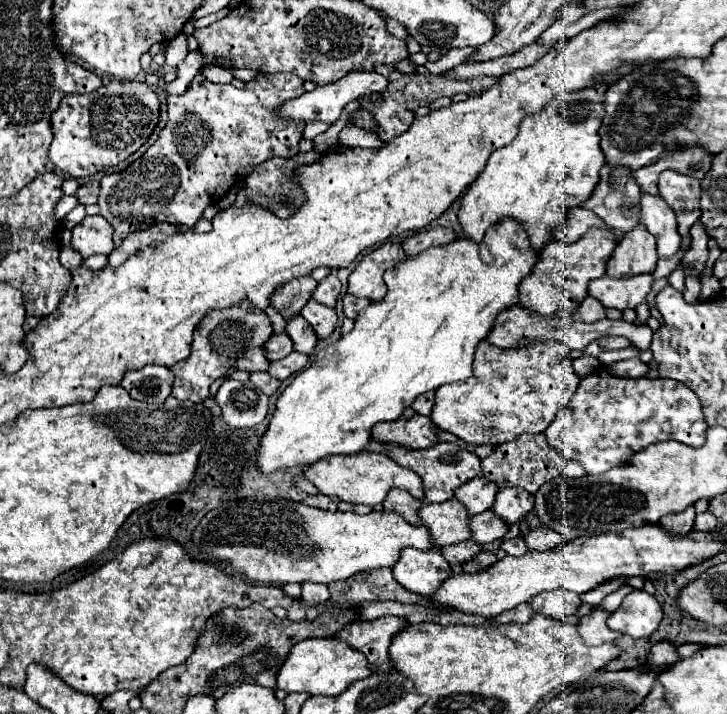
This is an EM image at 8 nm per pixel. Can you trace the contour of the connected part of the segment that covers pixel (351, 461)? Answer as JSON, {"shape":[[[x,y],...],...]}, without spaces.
{"shape":[[[360,452],[354,456],[328,456],[314,466],[308,466],[304,470],[304,476],[326,496],[336,496],[342,502],[352,502],[352,504],[368,504],[376,506],[382,504],[390,488],[402,488],[410,492],[414,498],[424,500],[424,488],[420,482],[420,476],[416,472],[410,472],[408,468],[396,464],[392,458],[376,452]]]}

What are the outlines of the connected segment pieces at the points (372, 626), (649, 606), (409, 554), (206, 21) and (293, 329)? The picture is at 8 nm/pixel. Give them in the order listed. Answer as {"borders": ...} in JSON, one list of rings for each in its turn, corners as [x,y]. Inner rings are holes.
{"borders":[[[[382,616],[372,622],[352,622],[352,626],[344,626],[336,634],[338,640],[346,642],[348,646],[360,650],[374,672],[384,674],[390,670],[388,666],[388,646],[394,634],[398,634],[406,626],[404,618],[396,616]]],[[[644,590],[630,592],[620,608],[610,614],[608,628],[630,638],[648,638],[662,620],[662,608],[656,598]]],[[[410,546],[402,550],[392,572],[400,586],[426,596],[432,594],[452,574],[452,570],[448,572],[448,562],[438,548],[416,550]]],[[[224,7],[222,10],[218,11],[217,13],[200,18],[194,23],[195,29],[206,27],[216,22],[217,20],[224,18],[229,12],[230,12],[230,8]]],[[[294,316],[288,324],[286,324],[286,332],[294,342],[294,350],[302,352],[302,354],[310,354],[318,342],[316,332],[312,330],[312,326],[302,318],[302,316]]]]}

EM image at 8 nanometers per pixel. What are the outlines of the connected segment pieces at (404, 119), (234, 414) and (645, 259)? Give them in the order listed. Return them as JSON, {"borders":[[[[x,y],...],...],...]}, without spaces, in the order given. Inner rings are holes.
{"borders":[[[[404,74],[400,80],[390,82],[388,88],[384,90],[384,102],[376,104],[376,102],[368,102],[368,100],[360,100],[360,106],[370,110],[374,114],[374,118],[378,120],[378,138],[382,140],[392,140],[400,134],[404,134],[412,120],[414,120],[414,112],[418,106],[428,106],[432,100],[442,98],[442,96],[454,96],[458,92],[466,92],[466,94],[478,94],[480,90],[486,90],[490,86],[494,86],[498,82],[498,78],[488,78],[488,76],[480,76],[474,80],[446,80],[446,78],[436,78],[436,74],[430,76],[420,76],[420,74]]],[[[226,378],[214,396],[222,418],[232,428],[252,428],[266,418],[268,396],[250,384]]],[[[636,226],[634,230],[626,232],[624,238],[618,242],[612,258],[608,260],[608,276],[622,278],[634,274],[646,274],[656,270],[656,238],[648,234],[646,226]]]]}

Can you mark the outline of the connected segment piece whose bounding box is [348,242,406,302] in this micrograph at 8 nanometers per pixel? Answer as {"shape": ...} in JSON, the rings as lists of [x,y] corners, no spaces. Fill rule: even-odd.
{"shape":[[[386,242],[378,250],[366,254],[348,278],[348,292],[352,296],[368,298],[372,302],[384,300],[388,288],[382,280],[384,272],[406,258],[404,250],[396,242]]]}

